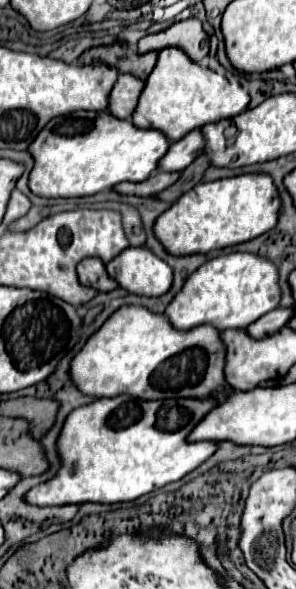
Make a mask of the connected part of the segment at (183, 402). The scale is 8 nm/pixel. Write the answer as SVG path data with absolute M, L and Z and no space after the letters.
M121 394L121 396L115 396L115 398L97 398L95 402L87 404L87 406L81 406L77 410L73 410L65 424L63 424L63 430L61 430L61 436L57 440L57 448L59 448L59 456L63 460L63 466L59 470L59 474L55 478L51 478L49 482L43 482L41 486L35 486L33 490L27 492L27 502L29 504L37 504L37 506L63 506L63 504L85 504L85 502L101 502L101 504L113 504L113 502L131 502L143 494L149 494L153 490L159 490L171 482L177 482L181 480L183 476L187 476L189 472L193 472L195 468L199 468L207 458L211 458L219 444L215 442L187 442L187 434L191 434L191 430L203 420L203 416L207 416L221 400L225 398L225 394L221 394L219 398L207 398L207 400L199 400L199 398L169 398L169 400L139 400L139 398L133 398L133 396L127 396L127 394Z

